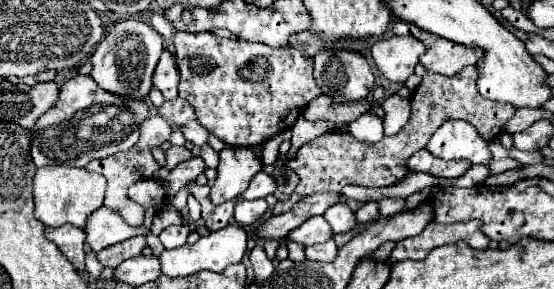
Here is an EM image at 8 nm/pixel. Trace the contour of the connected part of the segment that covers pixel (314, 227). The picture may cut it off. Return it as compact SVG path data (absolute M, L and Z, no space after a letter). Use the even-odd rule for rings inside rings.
M310 217L298 229L290 231L288 241L298 241L302 245L314 245L314 243L324 243L332 239L332 235L334 233L324 217Z

